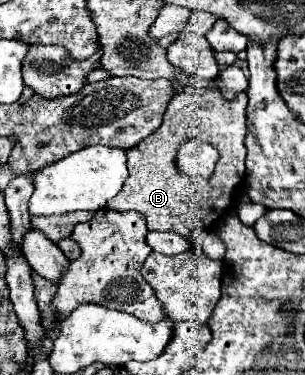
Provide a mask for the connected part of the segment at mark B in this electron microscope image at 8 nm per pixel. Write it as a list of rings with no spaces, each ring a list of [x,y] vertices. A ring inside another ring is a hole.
[[[188,88],[182,94],[176,94],[168,110],[164,114],[162,126],[144,138],[134,150],[128,150],[128,180],[118,196],[114,196],[106,208],[116,212],[136,210],[144,214],[148,222],[148,230],[162,230],[162,232],[176,232],[188,238],[194,244],[192,230],[202,228],[208,230],[214,222],[228,214],[234,198],[238,196],[244,184],[244,136],[246,136],[246,104],[248,94],[242,92],[238,98],[226,102],[220,90],[212,88]],[[188,138],[202,138],[204,142],[212,144],[220,158],[216,162],[214,174],[204,182],[190,178],[188,174],[178,172],[174,166],[174,156],[182,140]]]

